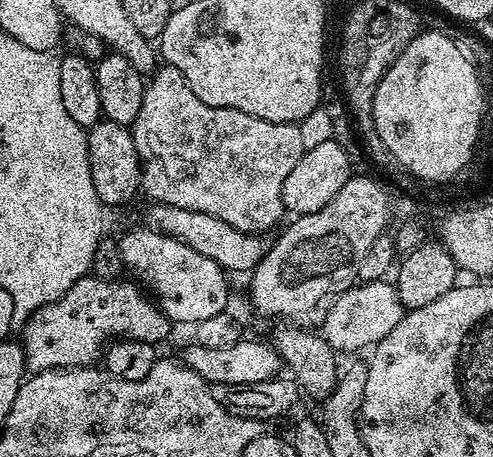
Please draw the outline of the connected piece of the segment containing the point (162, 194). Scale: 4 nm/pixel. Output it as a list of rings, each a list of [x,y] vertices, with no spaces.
[[[162,64],[154,69],[148,78],[143,95],[143,107],[139,107],[139,115],[133,120],[131,132],[141,160],[141,189],[147,196],[153,197],[149,199],[162,205],[183,207],[187,211],[203,211],[203,215],[215,215],[215,219],[223,219],[223,223],[231,223],[231,227],[244,233],[265,235],[270,232],[268,229],[276,230],[282,224],[281,213],[286,212],[285,205],[281,202],[283,183],[286,181],[287,175],[291,175],[295,163],[299,163],[299,159],[305,153],[303,138],[299,135],[299,124],[271,123],[267,119],[247,115],[247,111],[235,111],[231,107],[211,107],[207,103],[203,103],[203,99],[199,99],[199,95],[195,95],[195,91],[191,91],[187,79],[183,79],[183,75],[175,66]]]

